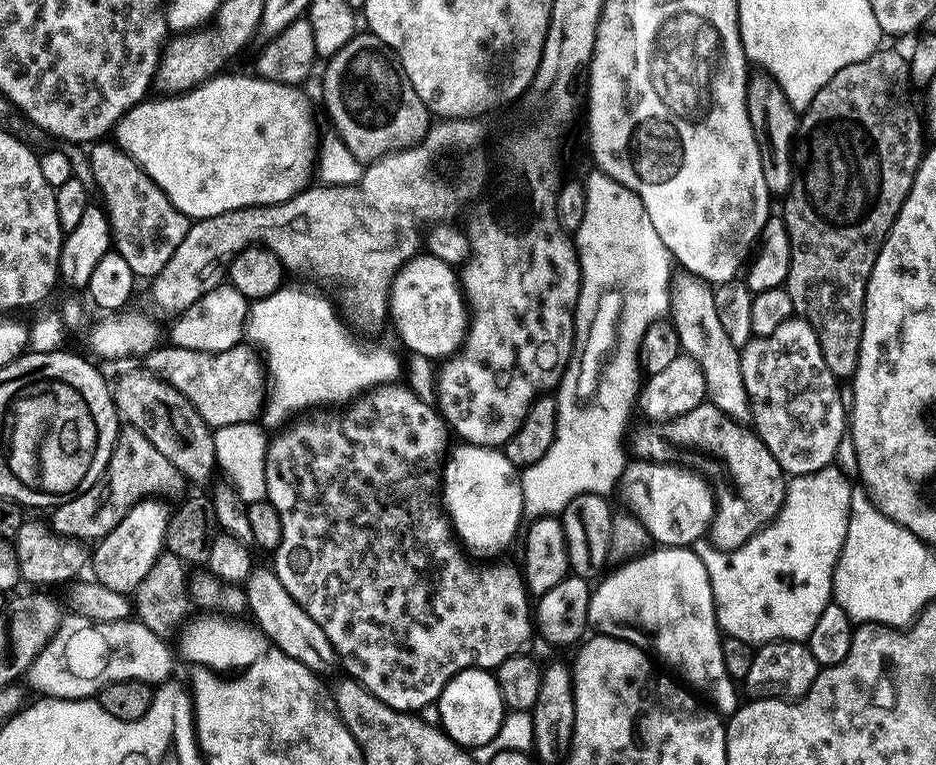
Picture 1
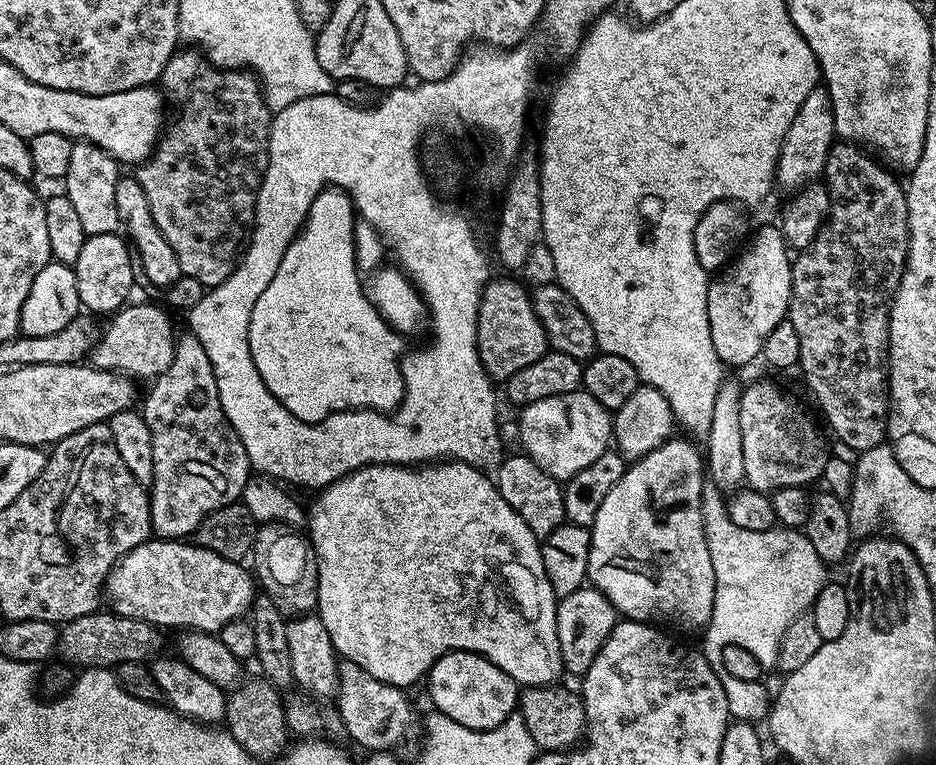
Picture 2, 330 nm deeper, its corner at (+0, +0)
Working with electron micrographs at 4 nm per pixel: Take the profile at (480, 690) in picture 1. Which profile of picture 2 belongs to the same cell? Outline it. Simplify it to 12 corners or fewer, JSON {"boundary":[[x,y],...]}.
{"boundary":[[476,652],[426,677],[431,707],[470,730],[518,708],[518,686]]}

